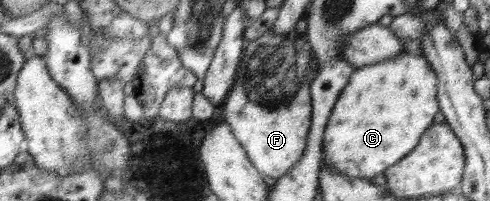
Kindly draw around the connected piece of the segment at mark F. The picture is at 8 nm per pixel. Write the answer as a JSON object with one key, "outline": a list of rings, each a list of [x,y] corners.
{"outline":[[[271,28],[261,37],[247,41],[244,52],[235,73],[236,78],[232,90],[224,101],[223,111],[225,121],[232,126],[240,144],[247,150],[248,157],[253,166],[261,174],[270,178],[281,178],[293,169],[302,159],[307,148],[308,133],[311,131],[311,97],[309,97],[310,84],[307,78],[307,55],[303,50],[304,40],[299,38],[294,30],[285,37],[271,35]]]}

